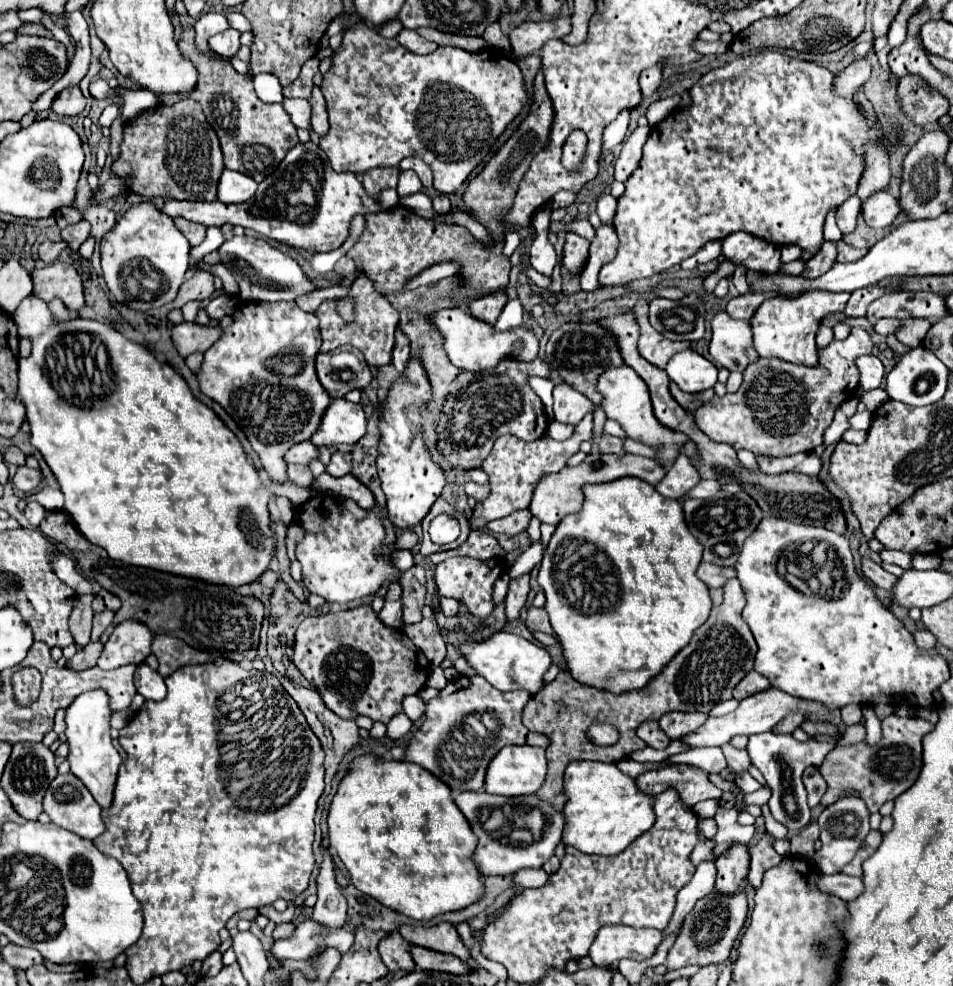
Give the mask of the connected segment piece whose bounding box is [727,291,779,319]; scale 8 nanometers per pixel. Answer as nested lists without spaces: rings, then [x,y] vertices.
[[[757,291],[757,293],[749,293],[743,297],[735,297],[727,303],[727,313],[735,319],[751,319],[753,313],[757,311],[757,307],[767,299],[767,297],[777,297],[777,291]]]

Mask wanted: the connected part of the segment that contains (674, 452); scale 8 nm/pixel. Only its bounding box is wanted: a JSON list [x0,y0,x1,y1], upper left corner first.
[597,365,687,463]

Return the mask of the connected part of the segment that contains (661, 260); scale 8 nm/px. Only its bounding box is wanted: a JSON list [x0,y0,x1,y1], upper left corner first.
[599,51,903,287]

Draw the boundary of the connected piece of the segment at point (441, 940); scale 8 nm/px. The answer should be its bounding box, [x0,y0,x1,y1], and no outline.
[399,923,469,961]

